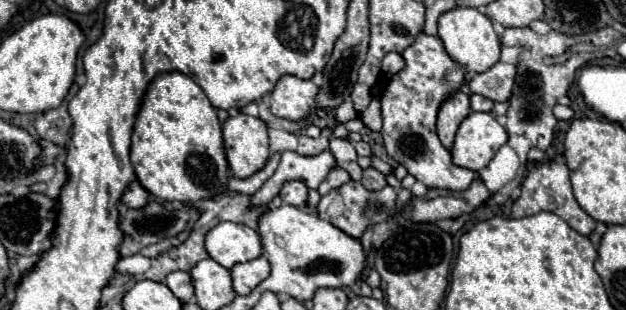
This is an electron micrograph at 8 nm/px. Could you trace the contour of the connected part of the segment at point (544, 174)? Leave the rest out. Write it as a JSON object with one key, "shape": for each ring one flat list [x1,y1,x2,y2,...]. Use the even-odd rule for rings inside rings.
{"shape":[[555,161,531,165,529,173,521,185,521,197,513,203,513,217,517,217,517,219,527,217,527,215,535,215,539,211,551,211,551,213,559,215,581,235,589,235,595,229,595,221,579,207,579,203,573,197,567,165,559,165]]}

